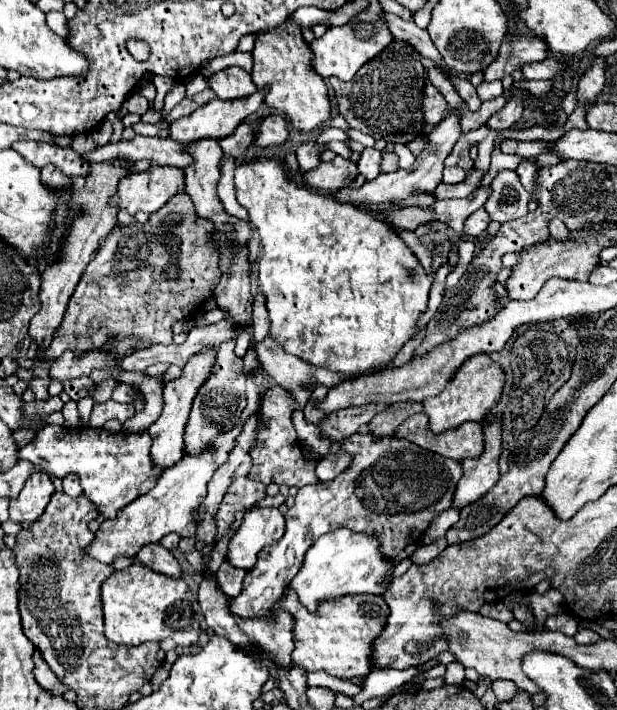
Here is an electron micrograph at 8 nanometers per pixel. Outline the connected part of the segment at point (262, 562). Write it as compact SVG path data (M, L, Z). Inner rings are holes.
M357 432L351 438L343 440L341 450L351 456L351 464L347 466L345 472L341 472L331 482L317 482L313 486L299 488L299 492L295 496L295 504L285 514L287 526L285 526L283 538L277 544L269 546L269 550L263 550L259 554L257 564L245 576L243 592L237 598L233 598L233 602L231 602L233 614L239 614L243 618L265 616L273 608L273 604L283 596L283 590L291 582L293 574L297 574L297 570L301 568L303 556L309 550L309 546L313 546L313 542L319 536L323 536L325 532L331 532L337 528L349 528L359 534L369 534L379 540L381 554L385 554L387 558L395 558L399 552L403 552L405 546L417 544L421 540L425 528L429 526L429 522L433 520L435 514L439 514L451 506L455 486L463 474L461 462L447 460L447 458L433 454L405 438L395 438L395 436L377 438L373 434Z

